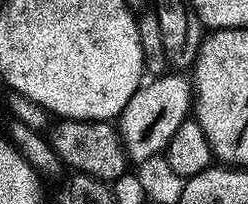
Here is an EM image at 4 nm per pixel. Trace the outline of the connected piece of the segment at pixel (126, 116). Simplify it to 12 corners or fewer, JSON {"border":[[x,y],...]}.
{"border":[[162,74],[120,113],[131,161],[161,153],[191,115],[192,84]]}

